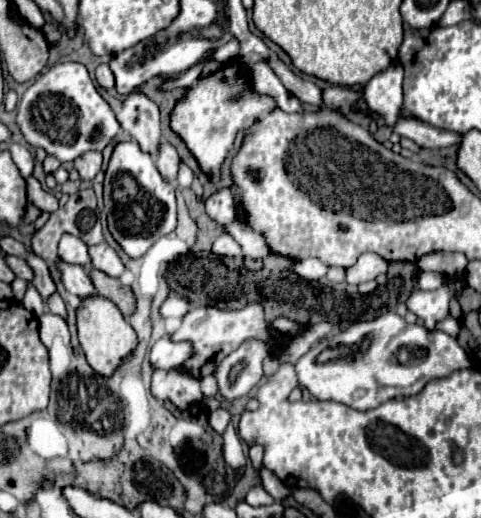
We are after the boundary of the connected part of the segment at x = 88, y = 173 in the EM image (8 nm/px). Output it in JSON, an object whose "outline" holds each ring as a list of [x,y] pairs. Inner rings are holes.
{"outline":[[[89,151],[89,153],[83,153],[81,157],[77,157],[75,169],[79,171],[79,177],[81,177],[83,181],[91,181],[91,179],[97,175],[97,171],[99,171],[101,161],[103,161],[103,159],[101,159],[101,153]]]}

